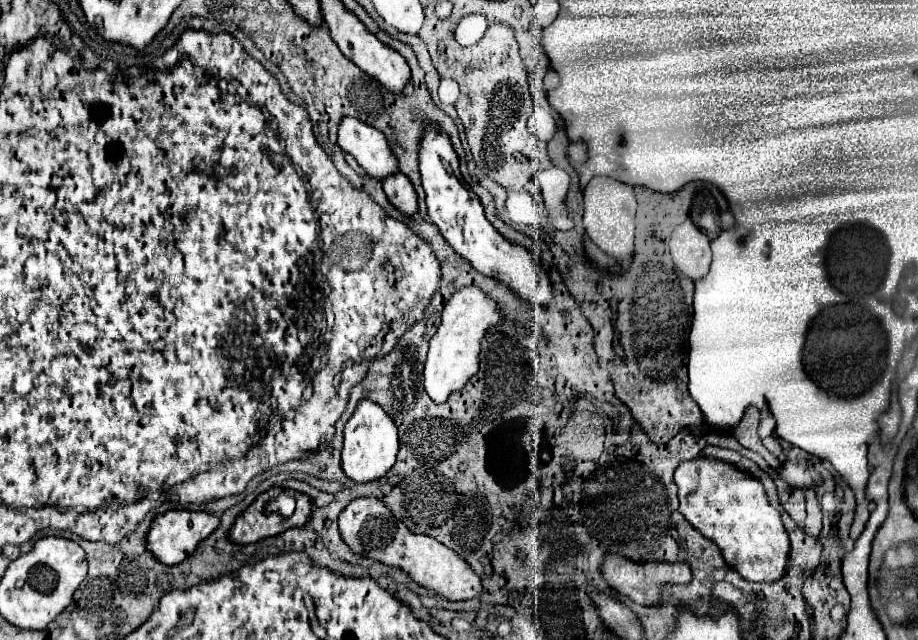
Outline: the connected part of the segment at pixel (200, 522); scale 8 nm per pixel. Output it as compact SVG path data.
M186 509L168 511L152 521L150 533L146 537L146 547L154 553L154 557L160 563L176 565L182 563L186 557L190 557L196 551L196 547L218 529L218 525L220 525L220 517L206 511L186 511Z

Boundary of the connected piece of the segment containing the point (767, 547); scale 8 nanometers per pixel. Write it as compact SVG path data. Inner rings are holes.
M706 457L680 463L674 473L674 481L678 485L680 513L706 539L720 547L726 563L746 581L772 583L784 577L790 539L782 525L780 513L768 503L760 481L734 465Z

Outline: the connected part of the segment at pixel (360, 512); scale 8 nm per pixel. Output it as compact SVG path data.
M362 497L350 501L350 505L340 513L338 525L340 537L352 553L406 571L414 583L434 591L446 601L474 599L482 591L478 575L466 565L466 561L460 555L456 555L452 549L444 547L432 537L408 531L406 525L400 523L380 499Z

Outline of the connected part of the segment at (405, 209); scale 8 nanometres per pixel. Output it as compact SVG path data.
M396 173L396 175L388 177L382 185L384 185L384 193L386 193L388 201L398 211L402 211L406 217L412 217L418 213L418 195L404 173Z

